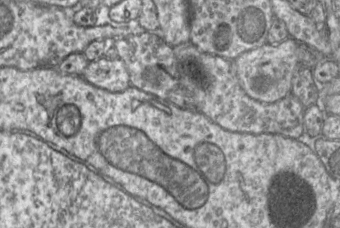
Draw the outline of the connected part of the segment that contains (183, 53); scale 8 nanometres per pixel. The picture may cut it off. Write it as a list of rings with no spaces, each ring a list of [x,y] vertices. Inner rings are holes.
[[[190,41],[173,47],[179,72],[179,85],[193,98],[196,111],[202,113],[223,129],[239,133],[272,133],[298,139],[304,133],[303,116],[305,107],[293,95],[274,103],[262,103],[249,97],[242,89],[233,60],[200,51]]]

